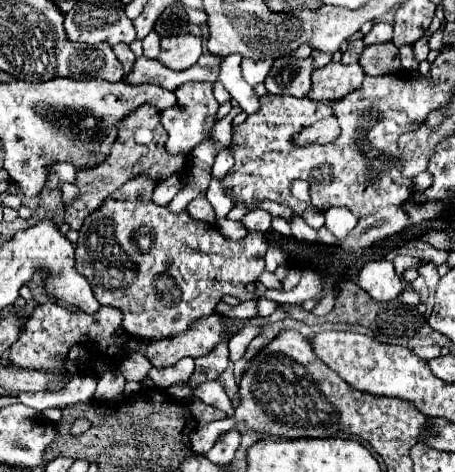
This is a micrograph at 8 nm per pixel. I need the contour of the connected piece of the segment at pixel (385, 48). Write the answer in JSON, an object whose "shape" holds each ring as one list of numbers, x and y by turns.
{"shape":[[393,42,365,46,363,54,359,56,359,64,361,64,361,68,365,70,367,76,393,74,393,72,401,70,399,48]]}

